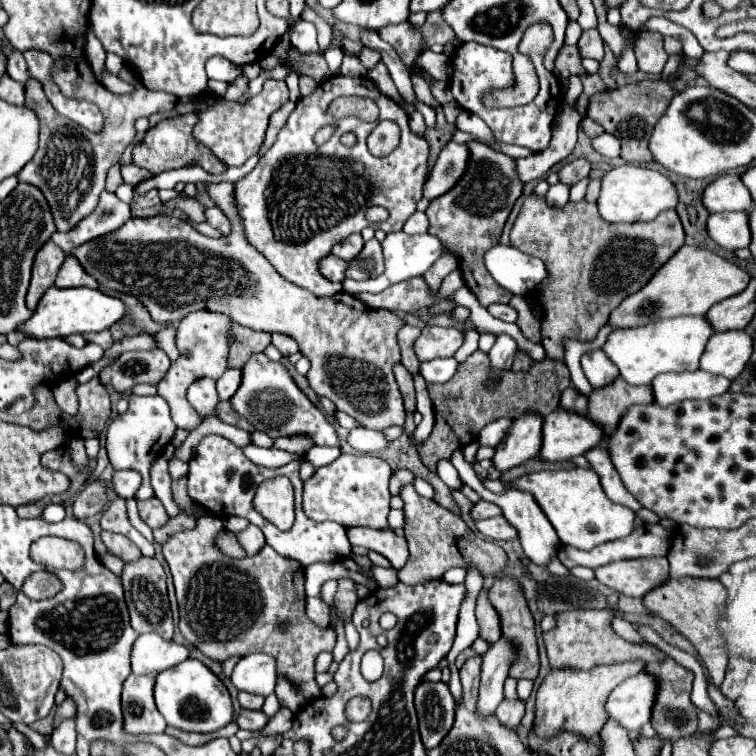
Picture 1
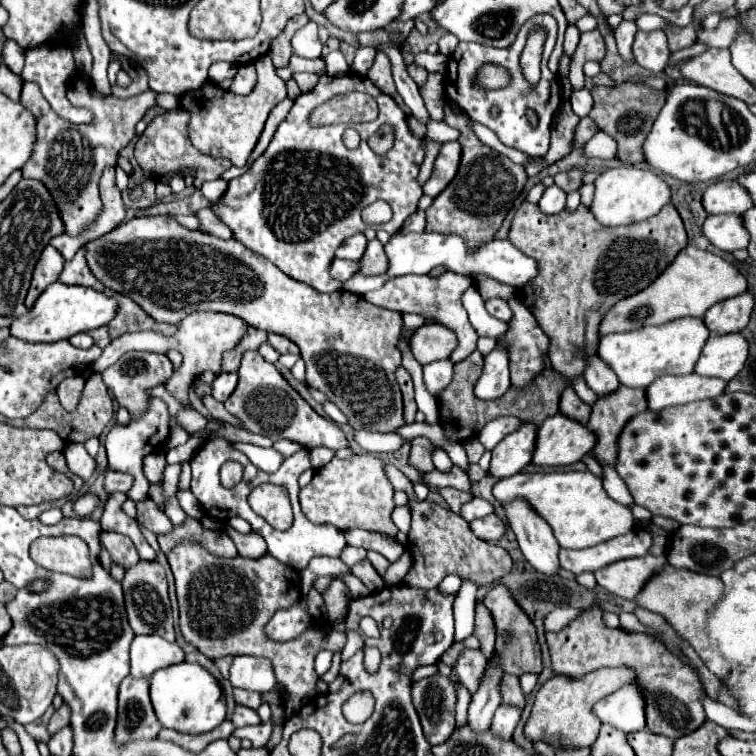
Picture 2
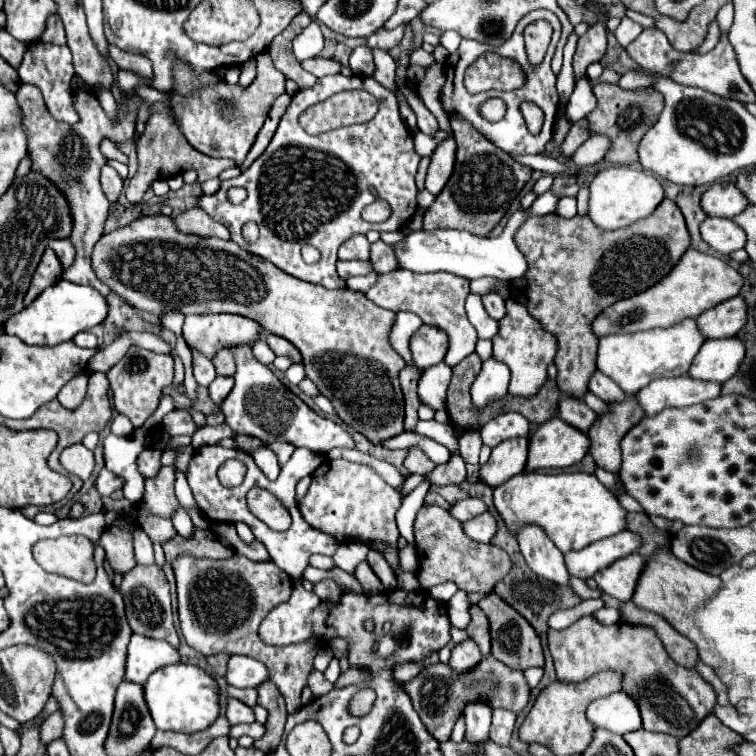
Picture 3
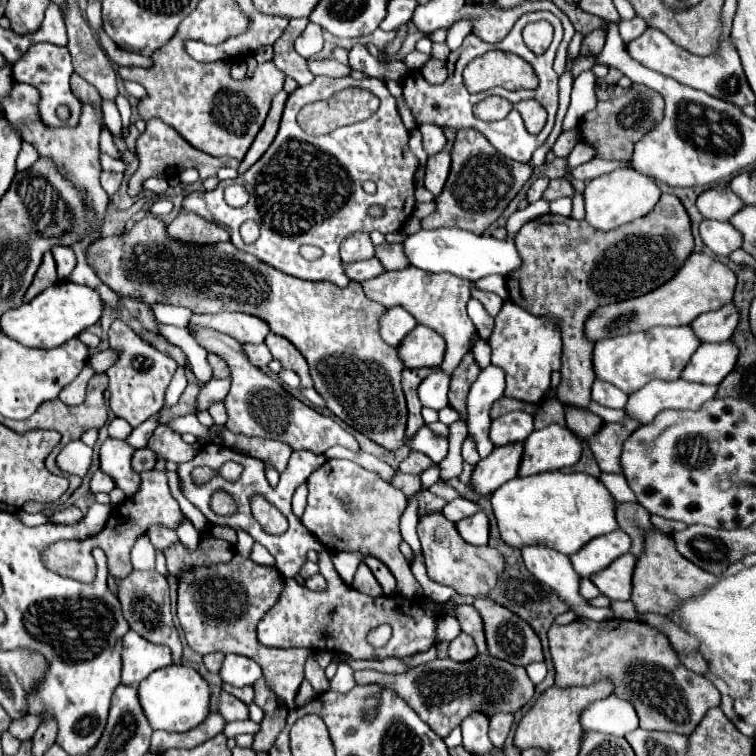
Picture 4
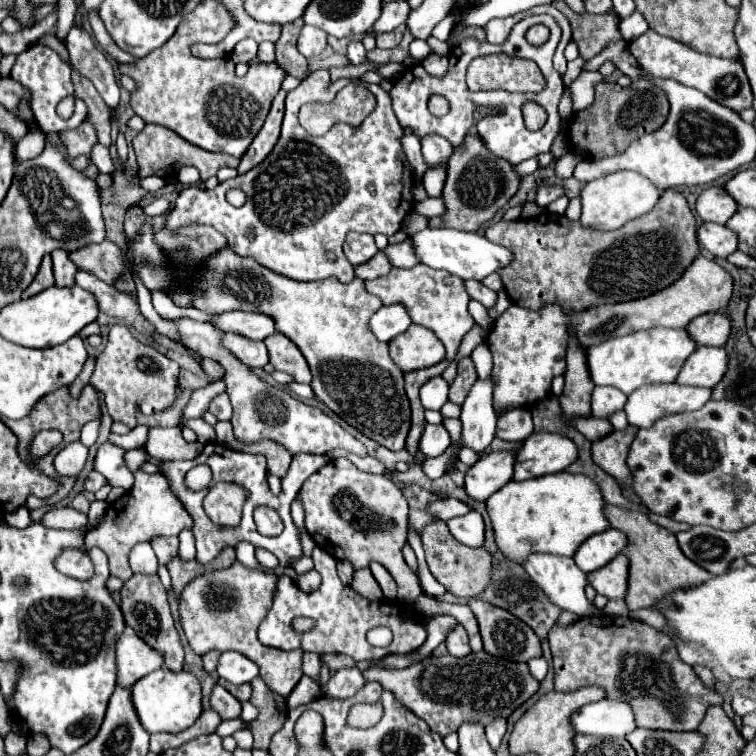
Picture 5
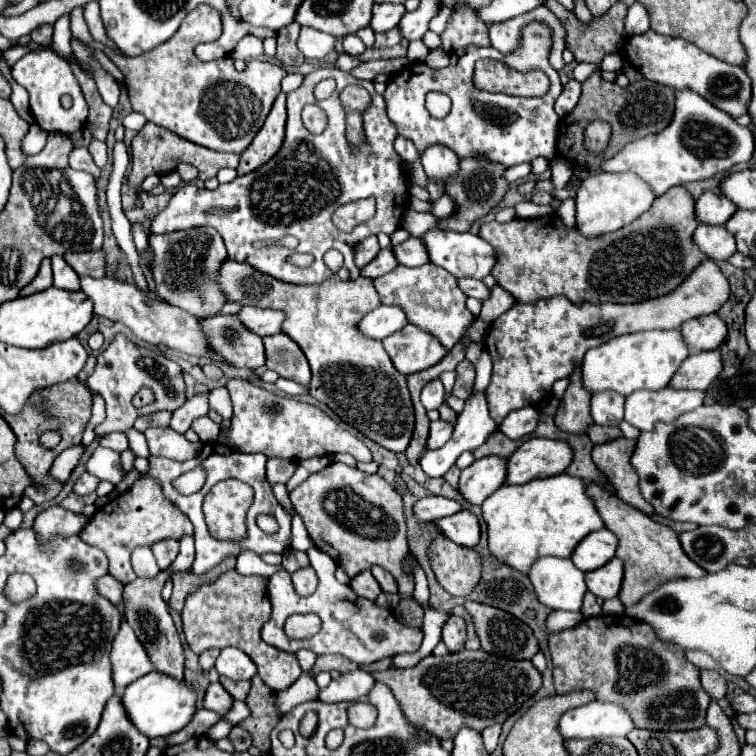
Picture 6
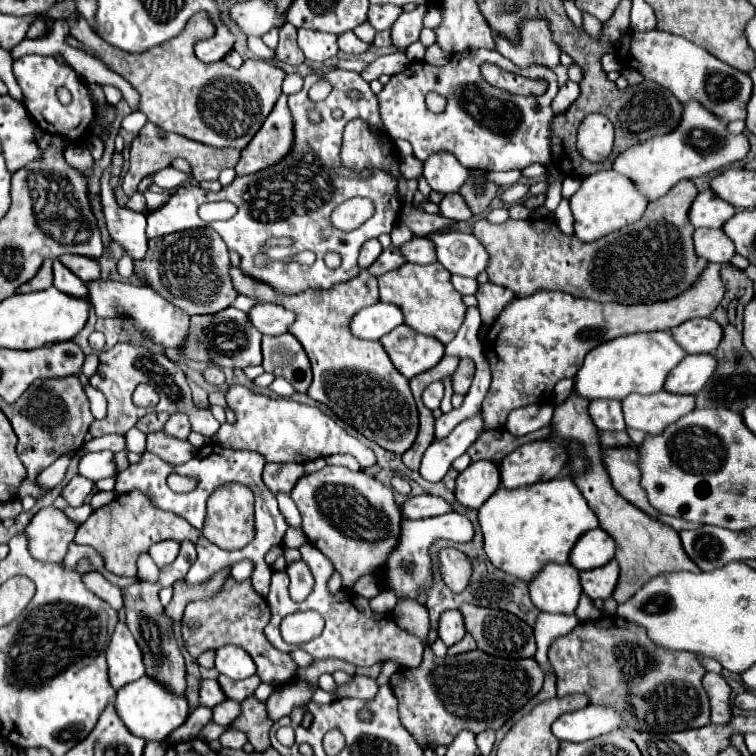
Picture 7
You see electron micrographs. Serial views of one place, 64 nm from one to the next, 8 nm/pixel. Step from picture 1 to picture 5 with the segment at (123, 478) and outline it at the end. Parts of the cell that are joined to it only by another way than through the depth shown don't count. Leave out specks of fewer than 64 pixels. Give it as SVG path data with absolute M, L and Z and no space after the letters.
M92 470L92 472L88 474L88 478L84 480L84 490L86 490L86 492L96 492L96 490L100 490L104 484L106 484L104 476L100 476L98 472Z

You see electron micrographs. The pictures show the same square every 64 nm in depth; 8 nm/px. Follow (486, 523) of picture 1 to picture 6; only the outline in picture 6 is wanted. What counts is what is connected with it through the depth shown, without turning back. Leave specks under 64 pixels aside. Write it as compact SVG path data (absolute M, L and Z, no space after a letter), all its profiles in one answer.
M456 512L452 516L444 516L440 520L432 522L434 528L440 530L440 534L444 534L446 538L450 538L456 544L466 544L476 546L480 540L480 526L474 514L470 512Z

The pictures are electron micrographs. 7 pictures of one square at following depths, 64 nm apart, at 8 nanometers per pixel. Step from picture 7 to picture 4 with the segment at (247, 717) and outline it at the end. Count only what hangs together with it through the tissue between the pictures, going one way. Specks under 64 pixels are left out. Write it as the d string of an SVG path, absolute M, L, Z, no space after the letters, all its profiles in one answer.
M262 678L258 682L254 682L254 693L254 704L263 710L264 718L260 722L260 730L254 734L252 749L268 752L274 744L276 736L286 725L288 706L266 686L266 682Z

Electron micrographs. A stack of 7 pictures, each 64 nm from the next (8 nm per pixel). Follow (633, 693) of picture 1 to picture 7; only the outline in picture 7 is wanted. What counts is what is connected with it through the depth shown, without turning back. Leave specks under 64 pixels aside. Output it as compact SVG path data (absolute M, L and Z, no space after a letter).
M588 704L582 710L562 714L552 724L552 734L558 740L584 742L584 740L602 736L604 732L610 732L612 728L622 728L620 716L616 716L616 712L612 708Z

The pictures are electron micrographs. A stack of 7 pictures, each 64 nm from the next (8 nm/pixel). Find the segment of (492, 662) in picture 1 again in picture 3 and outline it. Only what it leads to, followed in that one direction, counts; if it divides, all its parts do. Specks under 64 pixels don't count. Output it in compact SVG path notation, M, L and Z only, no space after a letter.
M478 700L474 704L468 704L468 708L464 710L466 740L472 744L484 744L488 740L490 718L492 718L492 708L486 702Z

